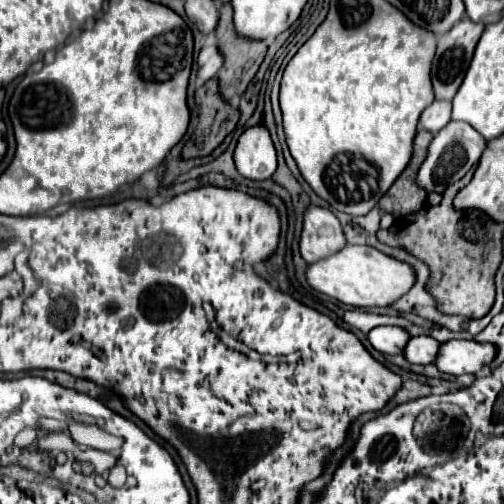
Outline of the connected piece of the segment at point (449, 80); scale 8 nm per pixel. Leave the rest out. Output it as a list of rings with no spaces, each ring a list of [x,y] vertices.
[[[463,17],[451,31],[439,37],[431,67],[431,81],[437,101],[451,101],[457,93],[483,29],[485,27],[479,23]]]

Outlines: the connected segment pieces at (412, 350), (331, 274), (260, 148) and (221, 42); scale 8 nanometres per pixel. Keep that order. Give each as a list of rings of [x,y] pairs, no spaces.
[[[425,335],[411,337],[409,343],[405,345],[403,357],[413,365],[429,365],[437,355],[437,347],[439,343],[433,337],[425,337]]]
[[[345,245],[339,253],[307,265],[305,277],[315,291],[353,307],[387,307],[403,297],[415,283],[415,273],[407,263],[365,245]]]
[[[263,125],[249,127],[235,147],[235,167],[239,175],[251,181],[271,179],[277,169],[277,155],[269,131]]]
[[[229,3],[221,5],[221,17],[219,17],[219,25],[217,25],[217,47],[225,59],[217,79],[219,79],[219,93],[227,103],[235,103],[237,97],[241,97],[247,89],[247,85],[251,83],[251,79],[255,77],[255,73],[259,71],[265,51],[267,51],[267,43],[265,41],[249,41],[243,37],[237,37],[233,31],[233,9]]]

